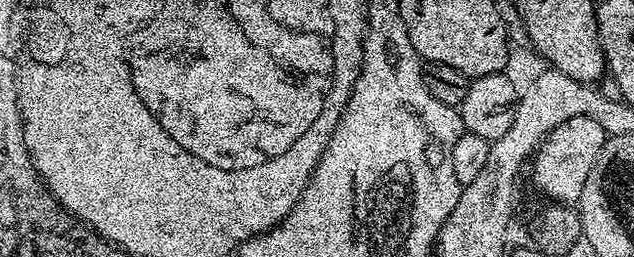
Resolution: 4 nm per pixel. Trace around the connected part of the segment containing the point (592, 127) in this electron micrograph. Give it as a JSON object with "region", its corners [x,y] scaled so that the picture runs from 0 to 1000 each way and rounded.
{"region":[[[902,451],[902,467],[890,467],[849,572],[841,619],[842,724],[855,755],[868,767],[874,794],[910,790],[915,747],[921,747],[921,700],[927,700],[927,669],[950,615],[950,580],[957,521],[937,459],[927,451]]]}

